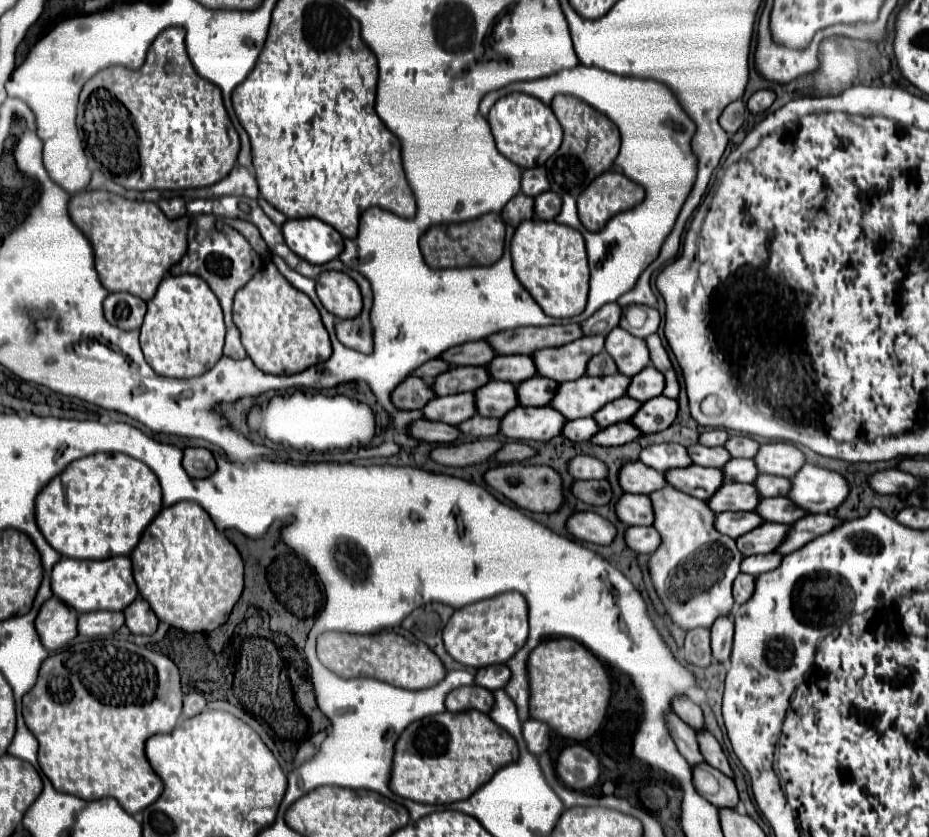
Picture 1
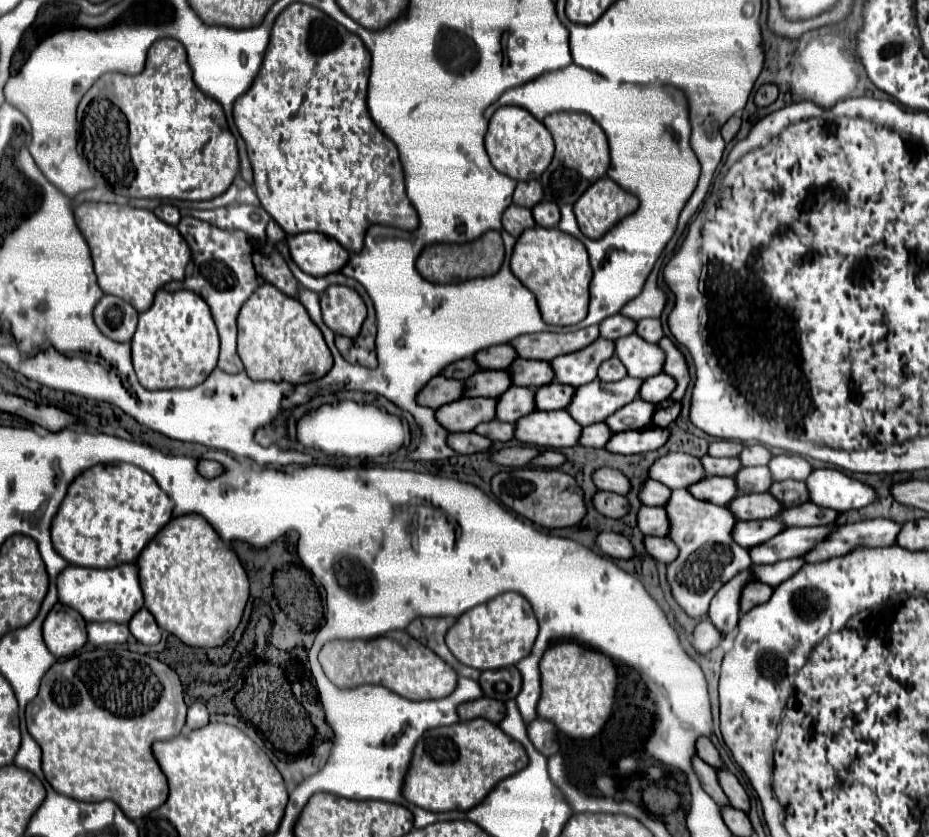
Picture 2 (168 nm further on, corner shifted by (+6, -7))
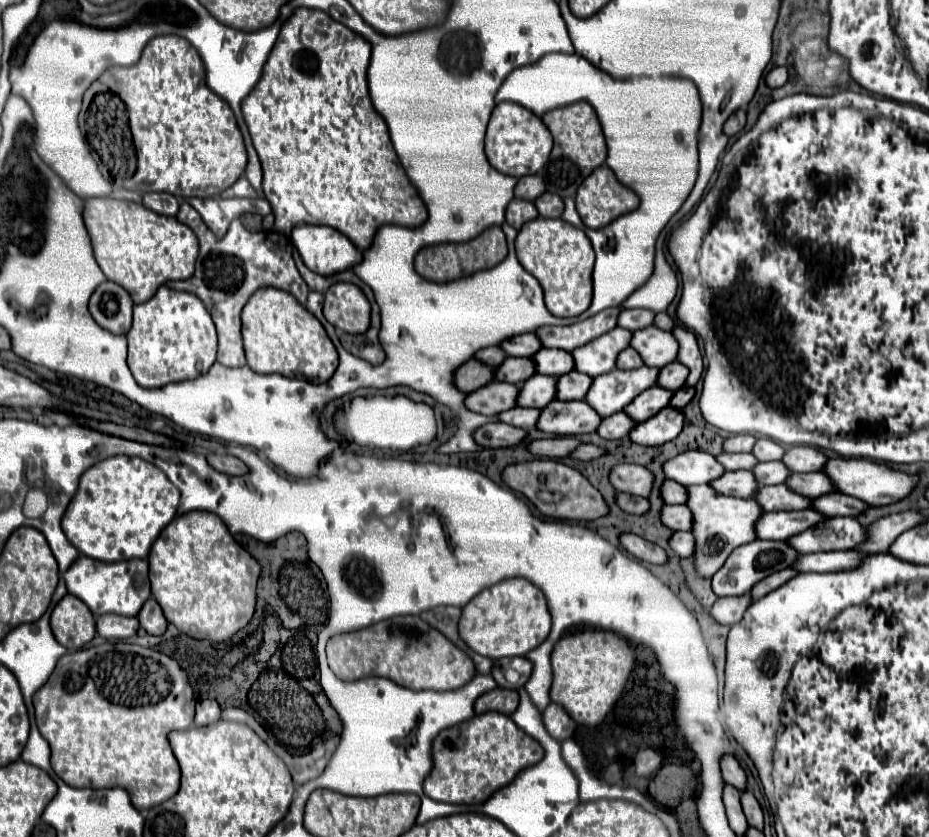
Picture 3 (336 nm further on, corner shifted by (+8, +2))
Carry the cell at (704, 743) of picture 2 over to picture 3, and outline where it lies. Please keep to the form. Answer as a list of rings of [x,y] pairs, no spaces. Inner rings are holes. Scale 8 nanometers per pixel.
[[[723,755],[721,757],[721,761],[719,761],[719,765],[721,765],[721,775],[723,775],[723,781],[727,781],[727,783],[731,783],[733,787],[737,787],[739,791],[743,789],[743,787],[747,787],[745,783],[745,771],[741,769],[741,765],[737,763],[737,759],[733,757],[733,755]]]

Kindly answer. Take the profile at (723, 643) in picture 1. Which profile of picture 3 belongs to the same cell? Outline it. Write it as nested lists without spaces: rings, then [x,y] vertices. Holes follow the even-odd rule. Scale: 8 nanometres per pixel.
[[[755,539],[739,549],[735,549],[729,559],[725,561],[725,565],[713,575],[713,593],[717,597],[741,597],[745,595],[747,591],[751,591],[751,587],[761,581],[763,577],[775,573],[775,571],[781,571],[781,569],[787,569],[791,567],[791,563],[797,559],[797,551],[791,549],[785,541],[761,541],[761,539]]]

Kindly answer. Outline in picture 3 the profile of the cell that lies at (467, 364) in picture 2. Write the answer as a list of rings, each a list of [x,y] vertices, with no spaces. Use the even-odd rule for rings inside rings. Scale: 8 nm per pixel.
[[[487,347],[487,349],[481,349],[475,353],[475,359],[479,359],[481,363],[489,365],[489,367],[497,367],[499,363],[503,363],[505,355],[503,355],[503,349],[501,347]]]

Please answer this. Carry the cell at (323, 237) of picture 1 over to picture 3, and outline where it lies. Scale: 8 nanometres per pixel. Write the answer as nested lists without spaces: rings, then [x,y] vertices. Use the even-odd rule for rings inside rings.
[[[299,225],[293,229],[291,239],[303,263],[319,275],[351,269],[363,259],[361,251],[333,227]]]

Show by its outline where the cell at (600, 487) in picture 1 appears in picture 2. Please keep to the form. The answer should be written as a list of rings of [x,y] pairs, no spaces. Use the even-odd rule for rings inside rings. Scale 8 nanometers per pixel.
[[[597,492],[593,498],[595,508],[609,518],[623,518],[629,512],[629,502],[625,496],[613,492]]]

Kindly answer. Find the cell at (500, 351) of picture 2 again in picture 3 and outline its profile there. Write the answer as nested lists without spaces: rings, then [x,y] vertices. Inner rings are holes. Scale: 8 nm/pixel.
[[[525,333],[505,339],[499,347],[507,353],[507,357],[533,357],[541,349],[541,343],[533,333]]]

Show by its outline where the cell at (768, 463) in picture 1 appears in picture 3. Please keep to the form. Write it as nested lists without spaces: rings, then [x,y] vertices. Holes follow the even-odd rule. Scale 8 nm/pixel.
[[[789,447],[781,459],[785,467],[793,473],[805,473],[805,471],[821,471],[827,457],[813,449],[813,447]]]

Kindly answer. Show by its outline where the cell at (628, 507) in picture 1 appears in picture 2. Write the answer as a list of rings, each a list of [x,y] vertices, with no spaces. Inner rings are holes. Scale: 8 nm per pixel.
[[[643,506],[639,510],[637,524],[645,536],[667,536],[669,534],[669,518],[665,516],[665,508]]]

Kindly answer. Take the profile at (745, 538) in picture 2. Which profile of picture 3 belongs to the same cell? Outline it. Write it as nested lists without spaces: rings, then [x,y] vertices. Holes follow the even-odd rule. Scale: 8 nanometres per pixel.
[[[803,509],[803,511],[775,511],[775,513],[763,513],[755,523],[755,535],[757,539],[771,539],[771,541],[785,541],[819,521],[823,521],[825,515]]]

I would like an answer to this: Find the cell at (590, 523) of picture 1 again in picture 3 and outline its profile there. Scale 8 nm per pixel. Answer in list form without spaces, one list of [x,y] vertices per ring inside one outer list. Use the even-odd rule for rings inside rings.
[[[621,533],[621,535],[619,535],[619,543],[621,543],[633,557],[637,557],[637,559],[641,559],[641,561],[647,561],[647,563],[653,563],[653,565],[659,565],[659,563],[665,563],[665,561],[667,561],[667,553],[665,553],[659,545],[647,541],[647,539],[639,537],[639,535]]]

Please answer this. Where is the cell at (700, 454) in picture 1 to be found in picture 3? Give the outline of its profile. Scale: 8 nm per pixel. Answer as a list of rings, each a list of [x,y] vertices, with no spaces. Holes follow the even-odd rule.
[[[721,453],[715,457],[727,471],[737,471],[737,469],[753,469],[755,467],[755,457],[751,453]]]

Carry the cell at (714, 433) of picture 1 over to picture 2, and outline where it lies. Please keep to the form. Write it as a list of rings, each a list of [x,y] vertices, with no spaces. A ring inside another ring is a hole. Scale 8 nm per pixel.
[[[717,440],[709,446],[709,456],[739,456],[743,444],[731,440]]]

